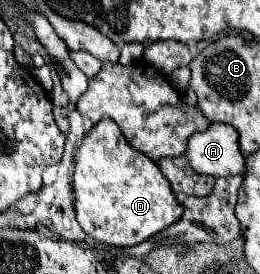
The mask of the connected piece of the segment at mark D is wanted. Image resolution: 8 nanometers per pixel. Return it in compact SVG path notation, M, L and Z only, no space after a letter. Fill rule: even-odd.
M109 117L93 125L75 153L73 199L81 229L105 245L137 245L181 217L181 205L157 163L133 149Z

